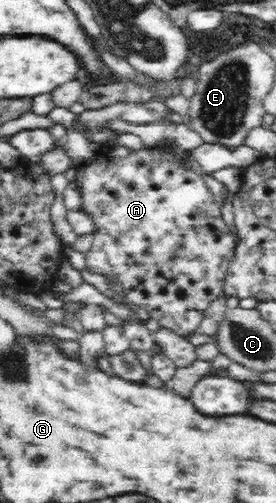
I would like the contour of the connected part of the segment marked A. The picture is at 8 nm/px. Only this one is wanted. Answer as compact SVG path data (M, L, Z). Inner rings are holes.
M160 145L143 148L127 148L122 146L105 147L99 151L89 164L83 164L77 167L76 183L80 188L82 195L81 209L89 213L95 219L94 242L88 252L86 252L86 266L89 271L94 273L115 273L121 279L121 286L117 288L116 293L125 298L127 302L137 304L146 309L150 316L159 321L161 327L173 329L180 336L189 336L196 332L204 318L205 310L219 296L223 295L223 278L225 277L228 266L236 255L237 233L233 226L229 226L220 213L219 206L213 199L213 194L201 174L195 173L191 167L175 158L175 152L172 149L165 151Z

